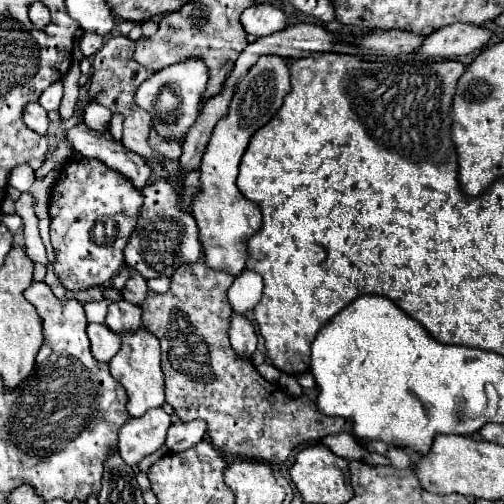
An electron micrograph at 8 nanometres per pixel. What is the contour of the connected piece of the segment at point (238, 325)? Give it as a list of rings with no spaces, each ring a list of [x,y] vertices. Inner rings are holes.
[[[232,313],[230,343],[232,343],[232,349],[238,353],[238,357],[242,357],[242,359],[252,359],[252,355],[256,353],[258,337],[254,333],[252,323],[246,317],[234,317],[234,313]]]

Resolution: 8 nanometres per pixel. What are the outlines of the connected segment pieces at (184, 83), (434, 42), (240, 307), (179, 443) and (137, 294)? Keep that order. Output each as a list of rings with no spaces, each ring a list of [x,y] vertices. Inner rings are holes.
[[[186,57],[186,61],[178,61],[174,65],[168,65],[160,71],[156,71],[150,79],[146,79],[138,89],[136,89],[136,103],[146,109],[152,117],[154,117],[154,129],[160,133],[160,137],[164,139],[176,139],[176,141],[184,141],[186,133],[190,131],[190,127],[198,121],[200,117],[200,103],[202,103],[202,95],[208,87],[208,67],[204,63],[202,57]],[[164,87],[170,87],[174,91],[176,97],[180,97],[180,115],[176,113],[176,119],[172,123],[166,123],[162,119],[156,119],[156,99],[160,95],[160,91]]]
[[[452,23],[428,35],[424,45],[418,49],[422,55],[430,57],[454,57],[454,55],[470,55],[482,49],[490,39],[492,31],[482,25],[468,23]]]
[[[244,269],[240,277],[228,289],[228,301],[236,315],[248,315],[262,299],[262,277],[250,269]]]
[[[176,421],[170,427],[170,433],[166,437],[166,447],[176,453],[176,451],[186,451],[200,443],[206,435],[206,423],[204,421],[192,421],[192,423],[182,423]]]
[[[134,273],[130,279],[128,279],[128,283],[124,285],[124,289],[122,289],[122,293],[124,293],[124,299],[126,301],[130,301],[130,303],[134,303],[134,305],[142,305],[144,303],[144,299],[148,297],[148,285],[146,285],[146,279],[142,277],[142,275],[138,275],[138,273]]]

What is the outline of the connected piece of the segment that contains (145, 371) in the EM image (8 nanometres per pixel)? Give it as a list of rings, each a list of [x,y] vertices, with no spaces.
[[[140,327],[136,333],[120,333],[120,339],[122,339],[122,347],[108,363],[110,373],[128,393],[130,415],[140,417],[146,411],[158,409],[166,403],[166,397],[164,397],[166,383],[164,383],[164,373],[160,367],[160,345],[158,345],[158,339],[146,333],[144,327]]]

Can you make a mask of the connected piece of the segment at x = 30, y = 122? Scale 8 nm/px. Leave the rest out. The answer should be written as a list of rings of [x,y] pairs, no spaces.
[[[34,103],[34,105],[26,105],[24,123],[26,123],[28,129],[32,129],[32,131],[36,131],[40,135],[46,135],[46,129],[50,125],[50,119],[48,119],[46,109],[40,103]]]

